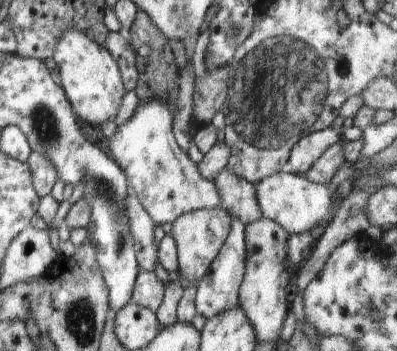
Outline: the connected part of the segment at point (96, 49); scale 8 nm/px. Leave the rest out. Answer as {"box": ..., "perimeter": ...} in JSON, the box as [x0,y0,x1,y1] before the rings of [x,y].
{"box":[52,29,126,127],"perimeter":[[[70,29],[59,38],[52,57],[59,67],[60,86],[77,117],[92,127],[114,121],[126,89],[117,62],[109,50],[89,39],[82,31]]]}

